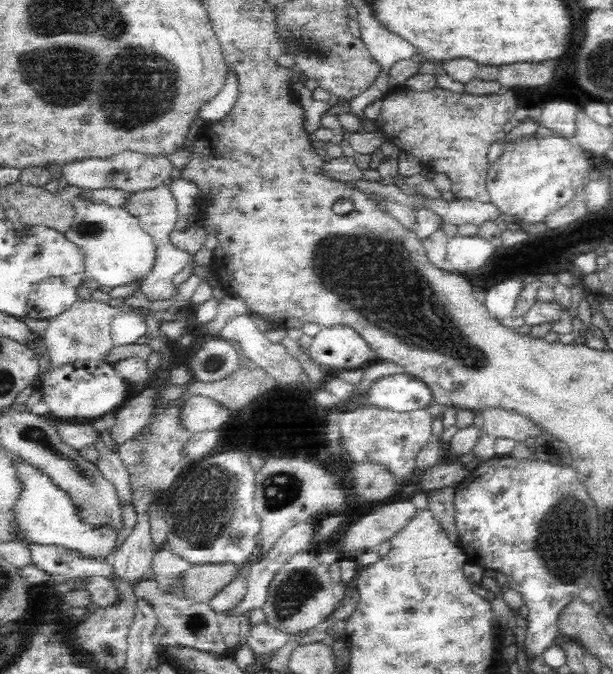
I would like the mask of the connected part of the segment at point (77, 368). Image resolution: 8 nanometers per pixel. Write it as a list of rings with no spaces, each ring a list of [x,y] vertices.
[[[76,360],[45,374],[38,389],[42,401],[48,406],[50,416],[74,424],[91,422],[117,412],[126,400],[129,385],[116,374],[114,365],[108,361]]]

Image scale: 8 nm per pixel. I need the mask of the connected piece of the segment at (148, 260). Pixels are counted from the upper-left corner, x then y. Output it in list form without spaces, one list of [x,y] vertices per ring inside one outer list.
[[[66,184],[66,194],[75,210],[72,226],[64,233],[84,256],[86,278],[106,288],[141,284],[155,264],[156,247],[152,237],[139,225],[134,216],[122,207],[112,207],[78,200],[78,188]]]

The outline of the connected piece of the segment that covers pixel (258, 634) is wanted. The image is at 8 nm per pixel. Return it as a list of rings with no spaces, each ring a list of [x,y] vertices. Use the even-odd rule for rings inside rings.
[[[265,620],[263,623],[254,624],[249,628],[245,642],[257,657],[282,648],[287,643],[288,636],[286,631],[268,625]]]

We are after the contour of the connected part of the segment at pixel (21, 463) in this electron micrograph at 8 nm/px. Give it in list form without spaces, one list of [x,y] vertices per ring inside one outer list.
[[[9,452],[11,467],[16,481],[20,485],[20,494],[13,502],[9,526],[17,535],[17,540],[40,547],[64,547],[72,550],[84,559],[105,562],[114,558],[117,552],[118,532],[110,523],[86,523],[80,516],[80,507],[73,497],[52,481],[48,473],[25,462],[22,458]]]

